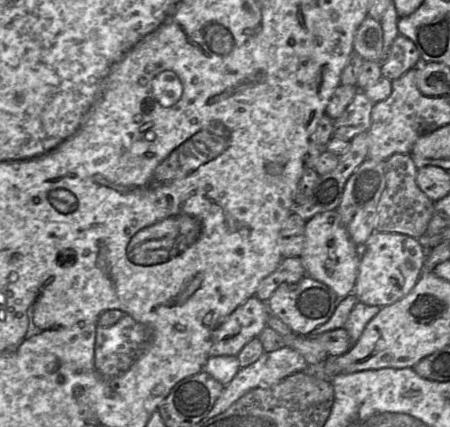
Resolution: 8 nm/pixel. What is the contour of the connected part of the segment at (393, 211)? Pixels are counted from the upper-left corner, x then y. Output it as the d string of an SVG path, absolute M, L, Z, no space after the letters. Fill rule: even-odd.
M393 154L385 161L386 187L378 204L376 232L399 233L414 238L424 236L434 212L434 202L417 185L417 171L410 154Z

